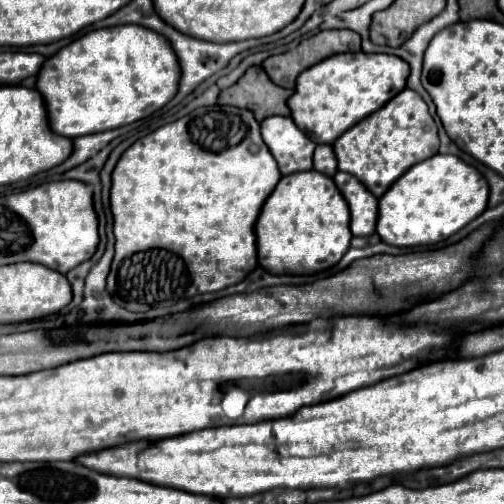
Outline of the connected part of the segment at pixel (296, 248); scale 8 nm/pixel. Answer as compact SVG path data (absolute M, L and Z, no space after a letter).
M315 170L287 174L279 180L277 188L263 204L263 210L255 224L255 234L257 234L259 264L271 274L315 274L329 270L343 258L343 252L347 252L349 242L353 238L349 230L347 202L343 200L341 192L335 188L333 178L323 176L321 172Z

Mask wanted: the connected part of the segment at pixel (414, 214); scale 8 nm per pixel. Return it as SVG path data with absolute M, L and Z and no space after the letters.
M437 154L407 170L381 198L379 198L379 220L377 234L383 242L391 246L419 246L419 244L437 244L441 238L449 238L457 234L463 226L473 222L487 208L489 186L481 172L477 172L471 164L463 162L451 154Z

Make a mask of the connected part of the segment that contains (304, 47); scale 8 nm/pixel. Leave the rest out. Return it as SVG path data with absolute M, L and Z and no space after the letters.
M323 30L317 36L303 40L295 50L269 56L263 62L265 72L269 78L283 86L283 88L295 88L297 76L311 68L313 64L341 52L359 52L361 50L361 38L353 30Z

